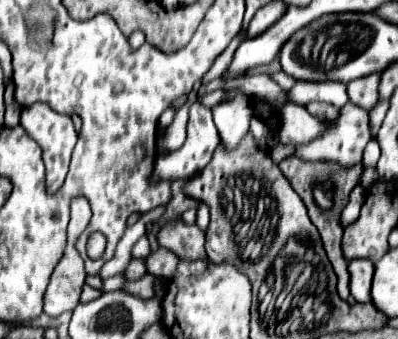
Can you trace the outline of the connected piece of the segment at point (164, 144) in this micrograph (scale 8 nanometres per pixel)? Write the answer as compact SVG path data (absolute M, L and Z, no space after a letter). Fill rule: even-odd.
M190 98L184 104L184 108L176 114L174 122L166 128L166 132L162 136L158 136L156 144L158 144L158 152L160 154L164 154L164 150L166 152L174 152L174 150L178 150L184 144L184 140L186 140L186 114L188 114L188 108L190 108Z

